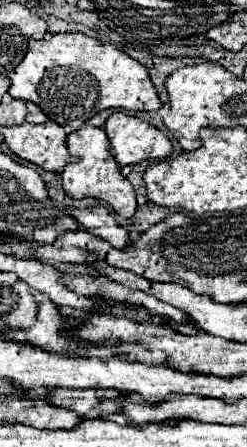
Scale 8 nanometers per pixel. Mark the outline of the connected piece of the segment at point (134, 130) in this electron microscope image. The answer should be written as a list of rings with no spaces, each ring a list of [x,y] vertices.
[[[114,111],[106,119],[104,129],[120,165],[136,165],[150,159],[162,161],[172,153],[172,143],[160,129],[124,111]]]

